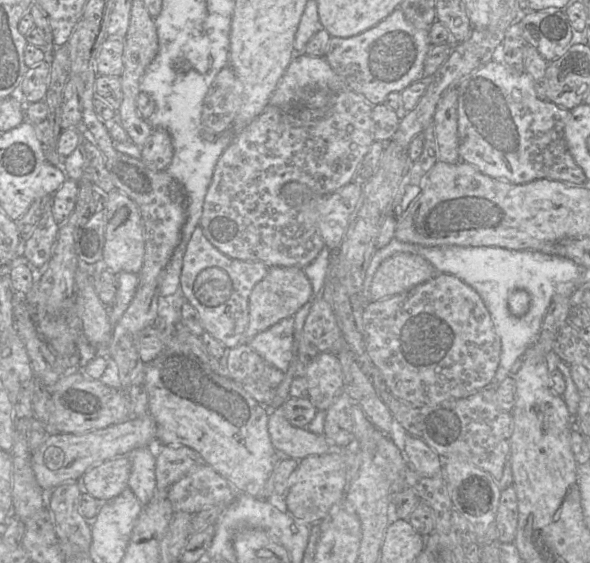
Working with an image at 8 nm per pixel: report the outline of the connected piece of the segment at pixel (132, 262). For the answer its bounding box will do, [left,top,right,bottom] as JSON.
[103,189,144,274]

